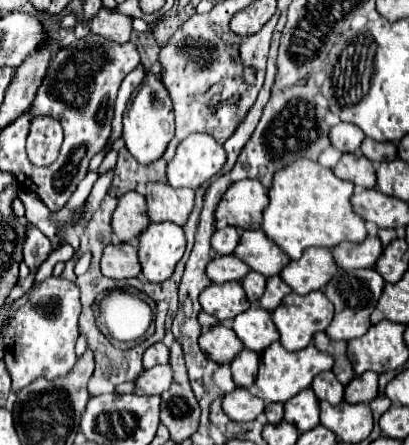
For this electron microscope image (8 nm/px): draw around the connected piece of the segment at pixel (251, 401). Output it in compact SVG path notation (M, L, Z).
M235 389L233 393L223 397L223 409L231 421L247 423L263 413L265 403L249 389Z

